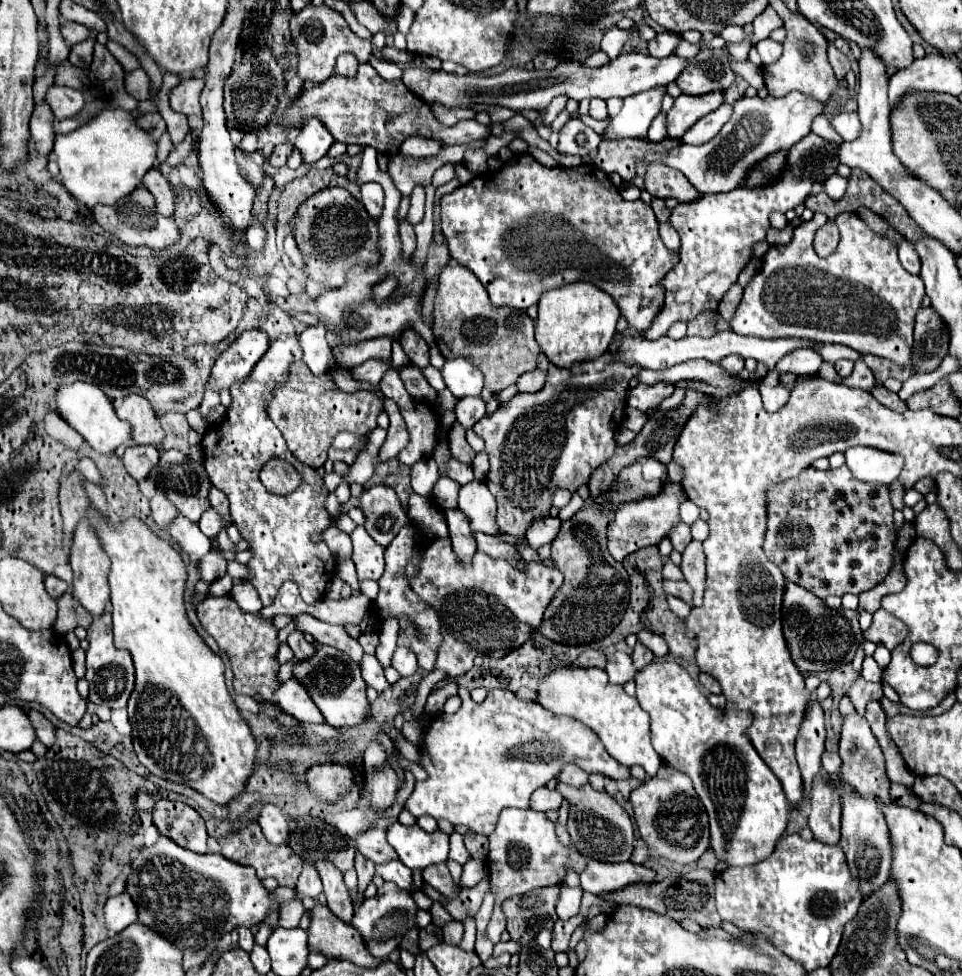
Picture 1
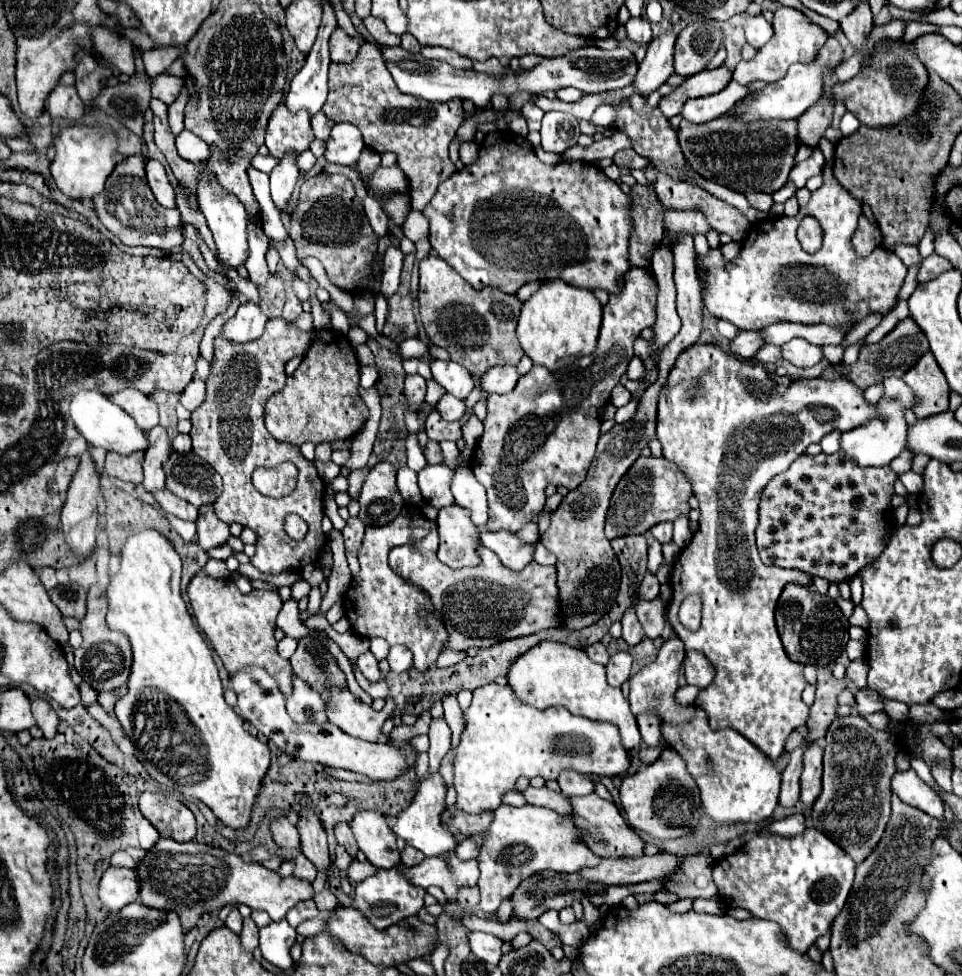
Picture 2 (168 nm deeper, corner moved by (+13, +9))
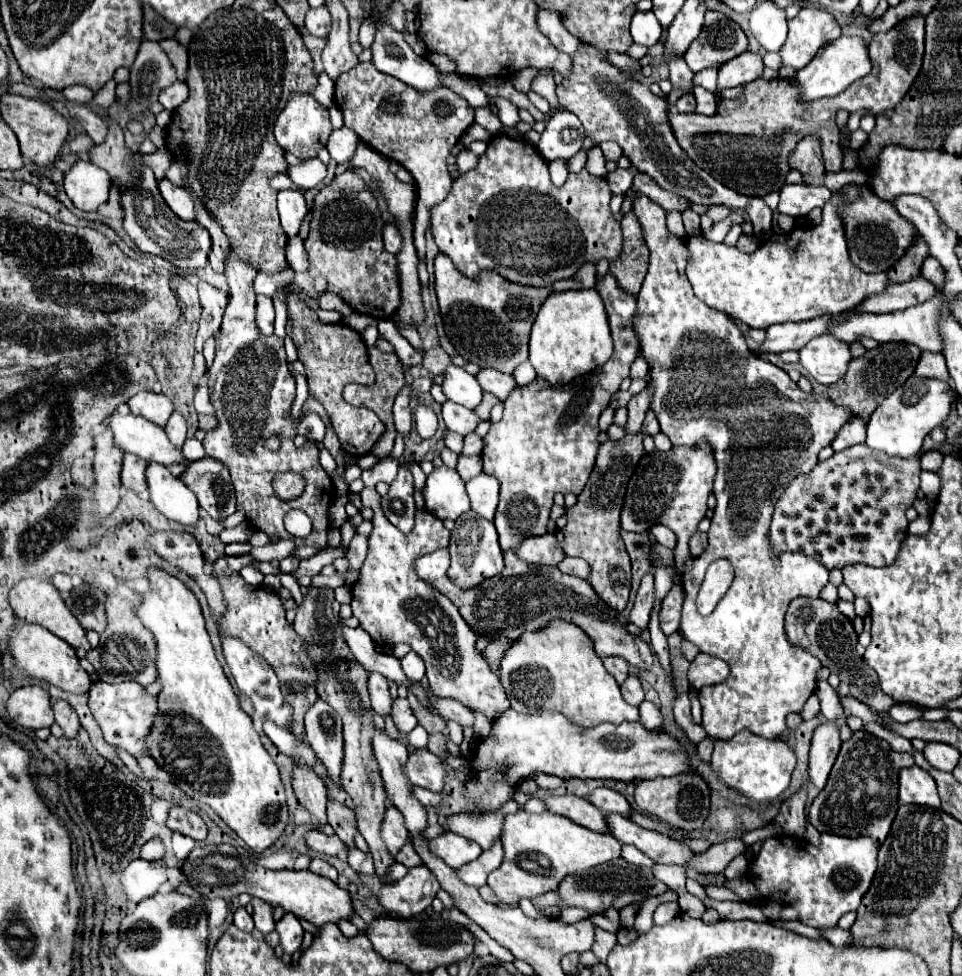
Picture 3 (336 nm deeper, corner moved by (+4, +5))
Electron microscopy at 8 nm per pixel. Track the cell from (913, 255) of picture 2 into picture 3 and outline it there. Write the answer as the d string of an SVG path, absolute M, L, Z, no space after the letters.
M931 256L923 262L921 274L925 274L929 280L933 280L933 284L937 286L937 290L941 290L941 284L945 284L945 270L943 270L941 264L939 264L937 260L933 260Z

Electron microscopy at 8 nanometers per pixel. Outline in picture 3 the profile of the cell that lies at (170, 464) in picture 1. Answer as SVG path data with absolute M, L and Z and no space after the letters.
M201 458L187 464L187 470L181 474L181 480L191 488L199 500L199 506L215 520L225 520L235 514L235 490L229 478L229 470L213 460Z

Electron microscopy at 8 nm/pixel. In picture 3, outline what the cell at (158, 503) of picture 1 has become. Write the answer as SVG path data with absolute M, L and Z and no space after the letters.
M175 410L175 412L171 414L171 418L169 418L167 426L165 426L165 432L167 432L169 440L171 440L177 448L183 446L183 442L185 442L185 438L187 438L187 422L185 422L185 418L183 418L181 412Z

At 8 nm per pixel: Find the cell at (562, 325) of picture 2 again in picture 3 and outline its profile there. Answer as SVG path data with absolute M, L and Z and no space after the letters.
M595 288L553 292L541 306L529 340L529 362L537 376L553 386L565 386L575 376L587 374L605 364L613 354L613 338L605 306Z

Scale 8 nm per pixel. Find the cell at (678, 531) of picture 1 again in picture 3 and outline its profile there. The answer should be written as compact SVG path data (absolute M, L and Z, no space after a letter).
M655 524L655 526L651 528L651 534L653 534L653 538L655 538L659 544L663 544L663 546L667 546L667 548L675 548L675 544L677 544L677 538L675 538L673 530L669 530L669 528L663 526L663 524Z

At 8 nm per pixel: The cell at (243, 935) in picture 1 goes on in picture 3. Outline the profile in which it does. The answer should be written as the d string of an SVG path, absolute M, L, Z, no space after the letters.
M239 906L239 908L237 908L233 924L235 924L239 930L245 930L245 932L251 932L251 930L255 928L255 926L253 926L253 918L251 918L251 914L249 914L243 906Z

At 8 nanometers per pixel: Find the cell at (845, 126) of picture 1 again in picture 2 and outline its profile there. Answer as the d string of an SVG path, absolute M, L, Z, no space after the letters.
M846 112L846 114L842 116L842 120L840 120L840 132L842 132L842 136L848 136L848 134L852 134L852 132L858 130L858 128L860 128L858 118L856 118L852 112Z

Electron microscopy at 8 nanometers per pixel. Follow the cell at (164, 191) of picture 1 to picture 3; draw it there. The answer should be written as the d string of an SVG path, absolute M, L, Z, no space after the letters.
M167 178L159 182L159 192L163 196L163 200L167 202L167 206L181 218L181 220L193 220L195 214L193 214L193 198L191 194L181 188L181 186L175 186L171 184Z

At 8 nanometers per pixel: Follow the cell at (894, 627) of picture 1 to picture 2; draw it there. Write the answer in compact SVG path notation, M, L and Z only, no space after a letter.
M860 604L854 608L854 614L850 616L850 624L860 626L860 628L864 628L864 630L870 630L870 618L868 618L866 610L864 610Z

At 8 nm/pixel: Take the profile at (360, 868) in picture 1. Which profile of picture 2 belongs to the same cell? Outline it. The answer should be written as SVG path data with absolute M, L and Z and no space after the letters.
M338 824L338 826L336 826L336 840L338 840L338 844L342 844L342 846L346 848L346 852L348 852L352 858L356 858L358 846L356 846L356 840L354 840L348 824Z

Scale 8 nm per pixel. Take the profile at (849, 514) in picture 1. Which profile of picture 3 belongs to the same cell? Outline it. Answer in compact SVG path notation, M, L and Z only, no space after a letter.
M857 444L847 450L835 452L829 460L819 462L809 474L797 476L775 504L771 522L773 552L803 552L805 556L823 562L829 570L835 566L843 568L849 562L861 562L879 568L891 564L901 548L899 540L903 542L907 536L909 520L905 518L905 510L917 500L919 474L919 456L885 456L881 452L873 452L867 444Z

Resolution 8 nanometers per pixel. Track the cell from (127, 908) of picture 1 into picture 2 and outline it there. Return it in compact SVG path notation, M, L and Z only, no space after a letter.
M108 868L100 880L100 902L108 912L118 912L138 900L138 876L130 868Z

